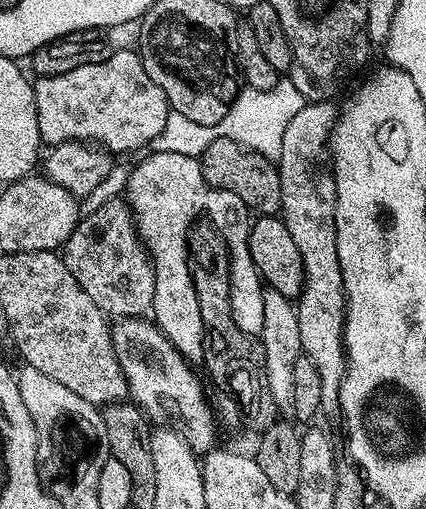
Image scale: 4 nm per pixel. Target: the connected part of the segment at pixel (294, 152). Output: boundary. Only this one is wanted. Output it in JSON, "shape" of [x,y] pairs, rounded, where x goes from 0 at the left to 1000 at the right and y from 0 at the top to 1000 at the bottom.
{"shape":[[[742,198],[711,204],[704,218],[676,238],[676,251],[667,255],[667,281],[657,289],[657,305],[648,310],[653,342],[657,344],[657,379],[662,407],[657,424],[676,446],[676,462],[695,477],[704,493],[704,509],[714,517],[718,554],[709,566],[707,583],[697,585],[700,633],[704,635],[704,674],[716,699],[742,713],[742,729],[751,729],[751,752],[761,752],[754,809],[791,821],[798,806],[798,760],[812,743],[812,574],[808,572],[808,540],[798,532],[798,501],[789,501],[789,367],[784,344],[770,318],[777,314],[770,279],[775,255],[784,251],[789,236],[786,200]]]}

